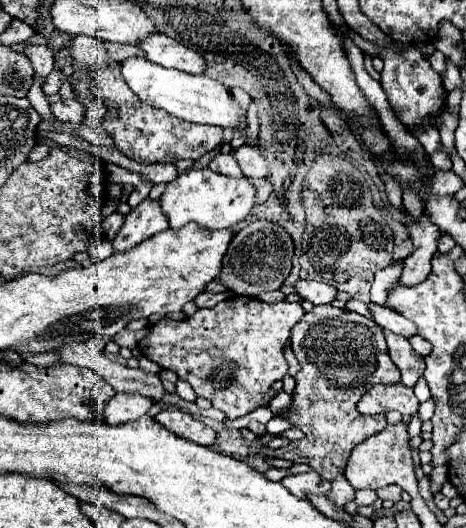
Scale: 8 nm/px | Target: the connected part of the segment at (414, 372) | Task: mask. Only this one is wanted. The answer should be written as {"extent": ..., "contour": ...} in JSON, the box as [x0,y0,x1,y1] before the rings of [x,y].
{"extent":[385,330,425,386],"contour":[[[385,330],[385,340],[387,340],[389,356],[401,372],[401,382],[405,386],[415,386],[419,376],[423,376],[425,360],[411,348],[409,340],[405,340],[393,332],[387,332],[387,330]]]}

